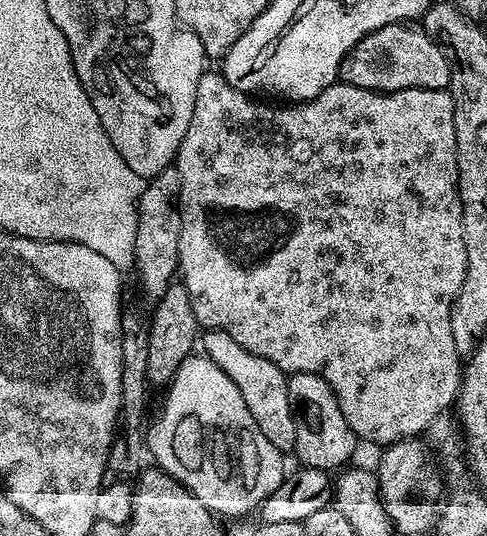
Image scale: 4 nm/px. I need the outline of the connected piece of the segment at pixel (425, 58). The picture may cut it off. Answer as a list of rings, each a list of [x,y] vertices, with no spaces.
[[[393,22],[384,28],[376,28],[376,32],[364,36],[364,40],[360,40],[356,48],[348,52],[348,56],[342,61],[340,78],[349,86],[376,90],[380,94],[394,94],[398,90],[411,90],[412,88],[445,90],[450,85],[450,62],[444,56],[442,49],[426,35],[421,25]]]

